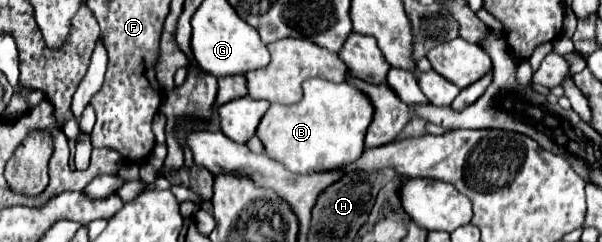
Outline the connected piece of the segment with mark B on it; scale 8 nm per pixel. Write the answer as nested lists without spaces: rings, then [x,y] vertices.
[[[310,78],[304,82],[304,98],[288,106],[272,104],[256,134],[270,158],[280,160],[294,174],[306,174],[316,168],[330,170],[358,160],[364,152],[364,136],[372,118],[374,106],[356,86]]]

